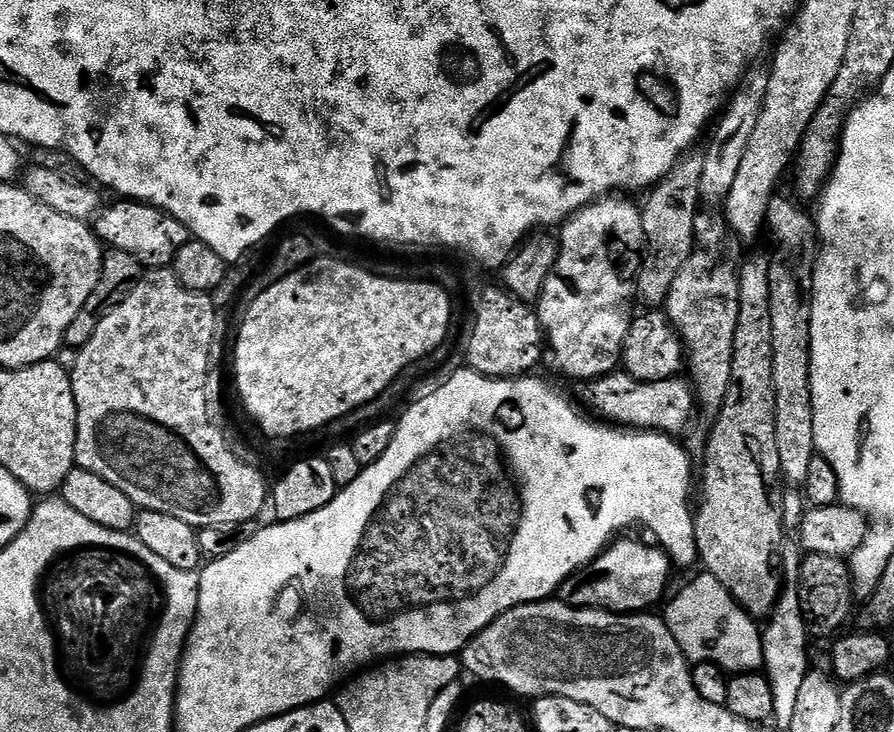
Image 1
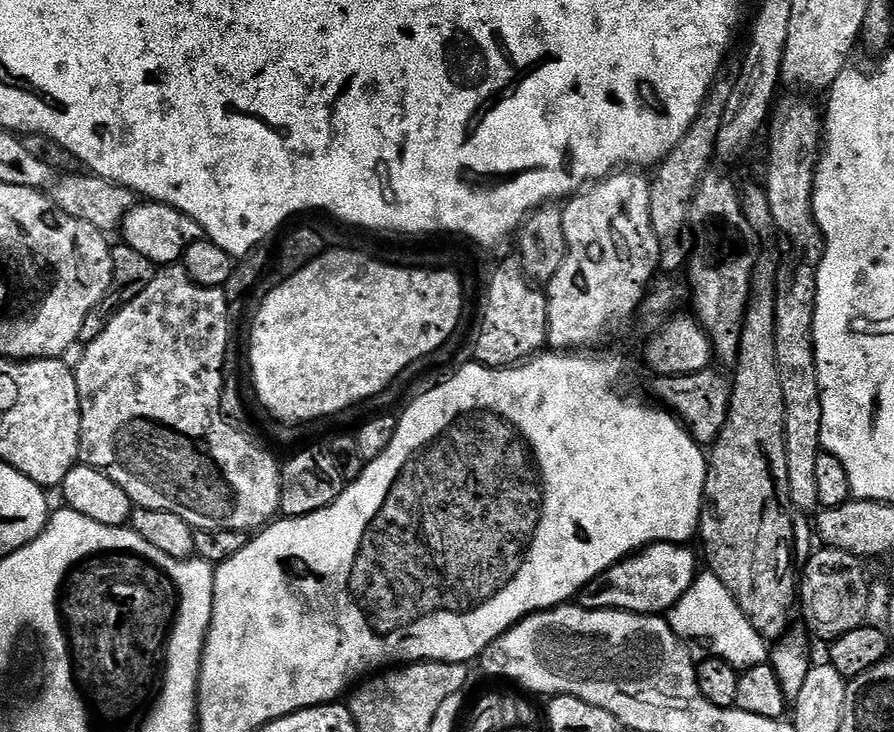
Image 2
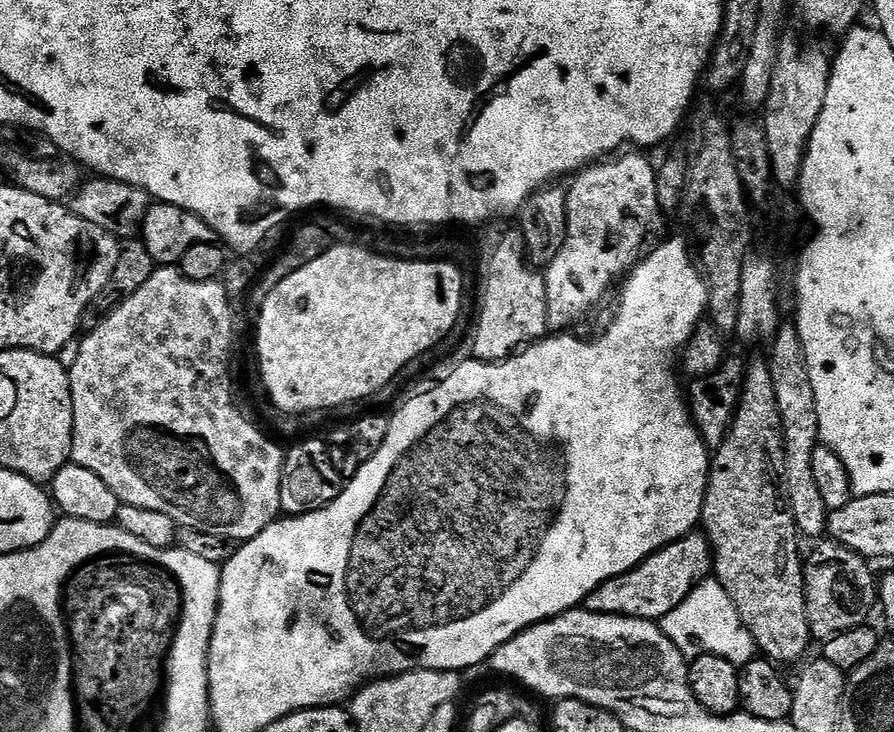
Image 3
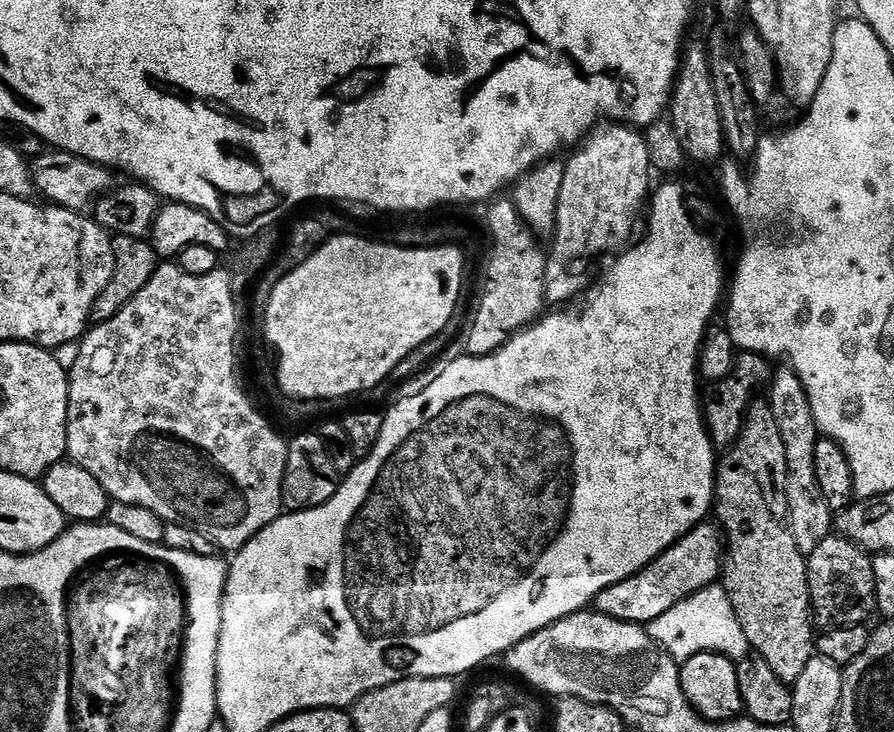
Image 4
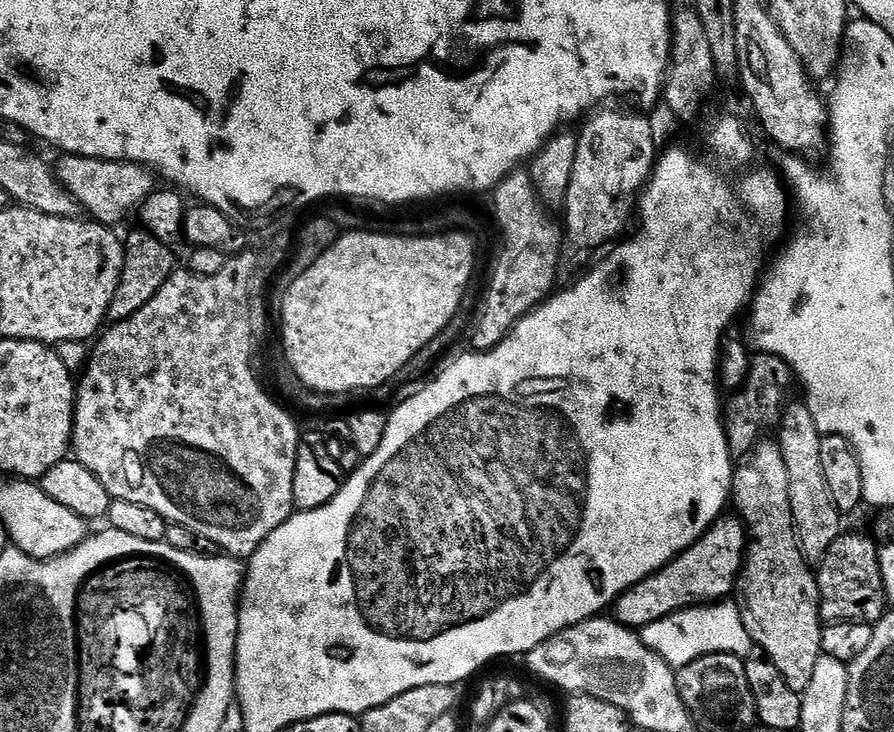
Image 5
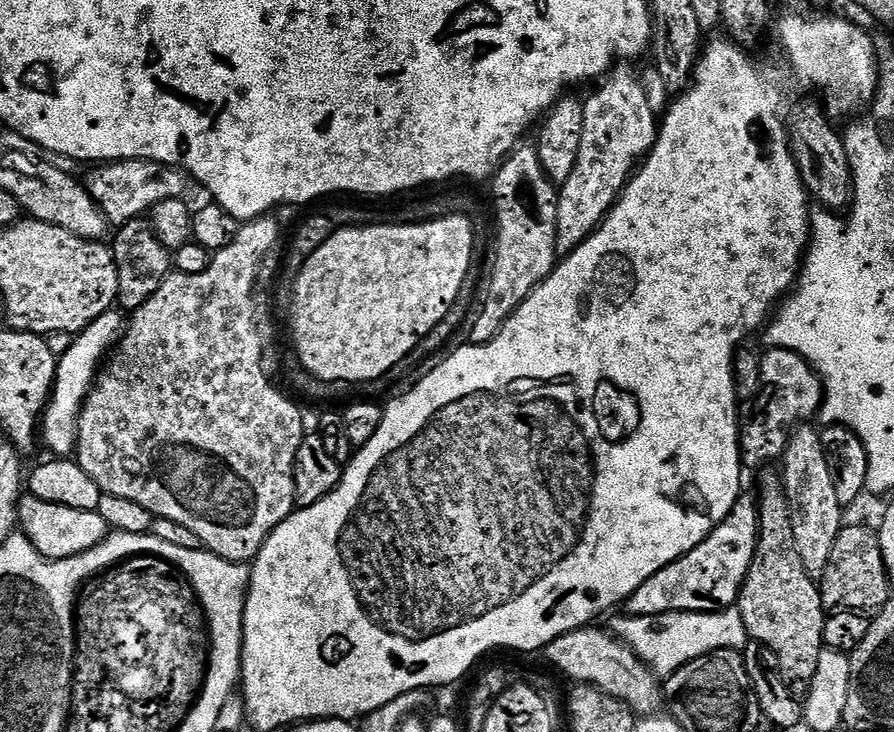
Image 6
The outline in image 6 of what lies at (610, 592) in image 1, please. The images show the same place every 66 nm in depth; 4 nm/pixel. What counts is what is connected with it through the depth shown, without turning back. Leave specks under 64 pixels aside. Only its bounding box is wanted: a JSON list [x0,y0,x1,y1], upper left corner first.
[626,495,760,616]

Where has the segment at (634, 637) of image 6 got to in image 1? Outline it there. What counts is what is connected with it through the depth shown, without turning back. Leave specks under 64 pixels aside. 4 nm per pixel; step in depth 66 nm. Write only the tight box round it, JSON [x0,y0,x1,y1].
[666,574,763,674]

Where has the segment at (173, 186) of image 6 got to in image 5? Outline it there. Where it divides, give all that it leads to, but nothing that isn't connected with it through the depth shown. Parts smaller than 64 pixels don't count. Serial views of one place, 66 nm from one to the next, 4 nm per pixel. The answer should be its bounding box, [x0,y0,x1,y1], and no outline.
[54,154,158,226]

